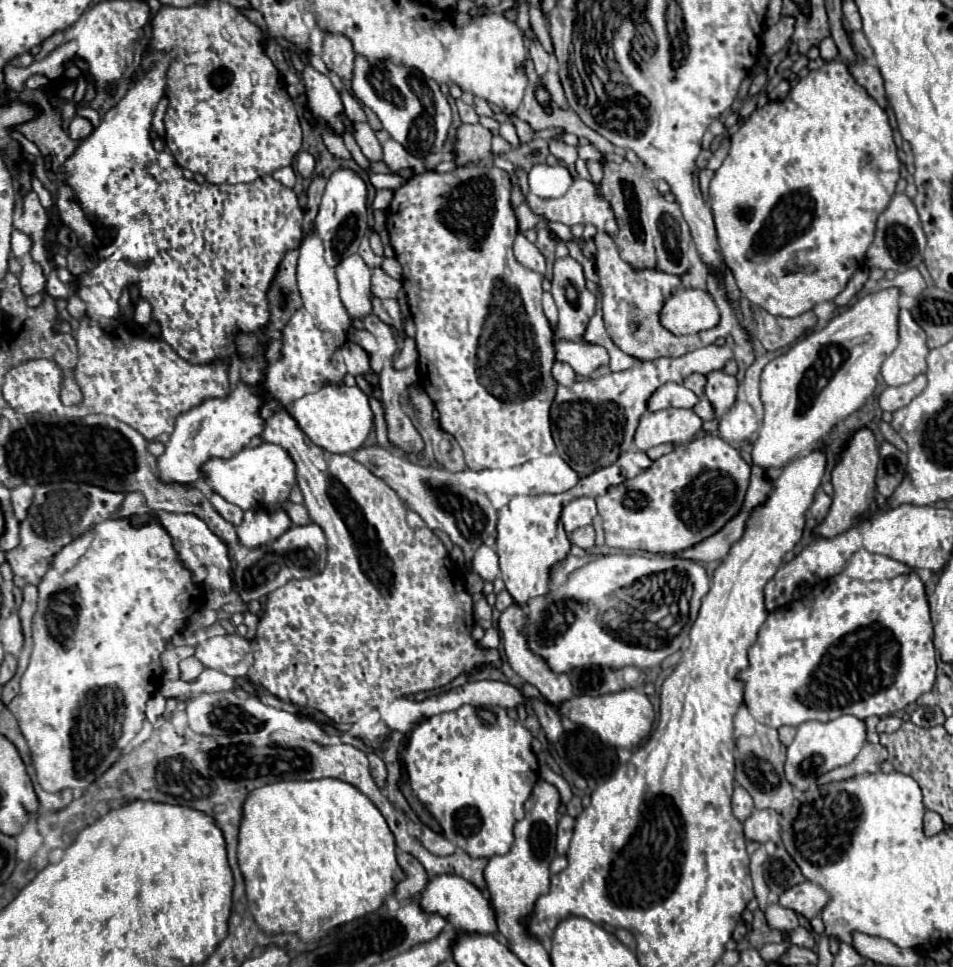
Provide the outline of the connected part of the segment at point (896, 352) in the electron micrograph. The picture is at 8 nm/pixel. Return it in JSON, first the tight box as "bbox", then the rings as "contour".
{"bbox":[880,294,928,387],"contour":[[[900,294],[898,307],[898,341],[892,353],[882,362],[880,374],[886,387],[900,387],[910,383],[916,375],[927,371],[928,345],[924,329],[914,321],[910,309],[916,303],[907,302]]]}

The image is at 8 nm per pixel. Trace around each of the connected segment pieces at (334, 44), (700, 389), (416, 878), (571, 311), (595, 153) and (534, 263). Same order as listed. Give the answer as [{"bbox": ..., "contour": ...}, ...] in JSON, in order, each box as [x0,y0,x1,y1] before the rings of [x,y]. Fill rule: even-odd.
[{"bbox":[320,33,354,81],"contour":[[[328,33],[324,37],[322,49],[320,49],[320,57],[326,63],[326,67],[330,71],[334,71],[340,79],[344,79],[344,81],[350,81],[352,79],[354,49],[352,49],[352,43],[350,43],[348,37]]]},{"bbox":[684,373,706,397],"contour":[[[692,373],[690,377],[686,377],[684,385],[686,385],[688,389],[692,389],[698,397],[702,397],[702,393],[704,393],[704,385],[706,385],[706,377],[704,377],[702,373]]]},{"bbox":[394,851,428,903],"contour":[[[400,851],[398,853],[398,863],[406,871],[406,879],[396,885],[394,897],[400,903],[404,903],[404,901],[410,901],[410,899],[418,897],[426,889],[426,885],[428,885],[428,873],[422,867],[422,863],[418,859],[414,859],[410,853],[402,853]]]},{"bbox":[550,257,596,341],"contour":[[[562,257],[556,259],[554,263],[554,277],[552,277],[552,289],[550,289],[560,319],[556,325],[556,339],[568,339],[568,341],[580,341],[582,333],[590,321],[590,317],[594,315],[594,305],[596,305],[596,297],[594,293],[590,293],[584,285],[584,272],[579,262],[574,261],[572,257]]]},{"bbox":[578,143,602,161],"contour":[[[592,143],[578,147],[578,157],[584,161],[602,161],[602,153]]]},{"bbox":[514,235,546,273],"contour":[[[518,235],[518,237],[516,237],[514,257],[518,259],[518,263],[522,263],[524,267],[528,267],[528,269],[532,269],[532,271],[538,271],[538,273],[544,273],[544,271],[546,271],[544,255],[542,255],[542,253],[536,249],[536,245],[530,243],[524,235]]]}]

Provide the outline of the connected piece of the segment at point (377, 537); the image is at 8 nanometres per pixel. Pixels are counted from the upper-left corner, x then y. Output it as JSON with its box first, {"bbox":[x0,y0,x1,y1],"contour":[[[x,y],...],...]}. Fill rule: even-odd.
{"bbox":[200,399,501,745],"contour":[[[268,399],[264,405],[262,405],[262,409],[260,409],[260,417],[264,419],[264,431],[262,431],[262,439],[264,441],[268,441],[268,443],[276,443],[276,445],[280,445],[280,447],[284,447],[288,453],[290,453],[290,457],[294,459],[294,463],[296,463],[296,469],[298,469],[298,485],[300,485],[300,489],[302,489],[302,495],[304,495],[304,505],[306,505],[306,509],[308,509],[308,513],[310,513],[310,519],[314,521],[314,523],[318,523],[322,529],[324,529],[324,533],[326,533],[326,539],[328,539],[328,563],[326,563],[326,569],[322,571],[322,573],[318,573],[318,575],[314,575],[314,577],[308,577],[308,579],[294,579],[294,581],[288,581],[284,587],[280,587],[280,589],[276,589],[276,591],[272,591],[270,595],[268,595],[268,603],[266,603],[266,609],[264,609],[264,613],[262,613],[262,617],[260,617],[260,623],[258,623],[258,633],[256,633],[256,637],[254,637],[254,641],[252,641],[252,649],[254,649],[254,665],[252,665],[252,669],[248,671],[248,679],[254,683],[254,685],[260,685],[260,687],[264,687],[266,691],[270,691],[271,694],[258,694],[257,697],[259,699],[259,703],[255,703],[255,707],[243,708],[245,711],[250,713],[255,718],[261,720],[263,722],[263,727],[255,732],[255,733],[234,733],[234,735],[208,735],[208,736],[200,736],[200,737],[222,737],[222,741],[224,743],[240,743],[240,741],[246,741],[248,745],[268,745],[270,741],[266,741],[267,737],[267,728],[280,728],[280,713],[284,711],[284,713],[302,713],[300,708],[306,708],[306,715],[319,723],[329,724],[330,719],[334,721],[334,723],[355,723],[358,722],[360,717],[364,717],[370,713],[376,705],[378,705],[378,701],[382,699],[382,705],[377,707],[376,709],[380,709],[380,707],[384,707],[384,705],[388,705],[388,703],[392,703],[394,699],[398,699],[398,697],[408,697],[409,695],[416,695],[416,693],[424,693],[424,691],[434,691],[434,689],[438,689],[450,683],[450,681],[454,681],[454,677],[458,677],[458,675],[462,675],[462,673],[466,673],[466,675],[470,676],[472,672],[476,670],[476,665],[487,665],[493,668],[499,668],[501,666],[501,657],[500,653],[498,653],[498,649],[484,649],[484,647],[480,647],[480,643],[478,641],[474,641],[472,639],[472,633],[470,633],[470,625],[468,625],[468,621],[466,618],[474,618],[473,617],[473,600],[471,595],[466,591],[465,587],[465,579],[463,571],[458,568],[450,559],[448,559],[448,551],[444,549],[444,545],[442,545],[442,541],[430,531],[430,529],[412,529],[412,527],[408,527],[408,523],[406,523],[406,507],[400,503],[400,497],[396,495],[396,491],[394,489],[390,489],[380,477],[374,477],[362,463],[358,463],[358,461],[354,461],[352,459],[352,455],[350,453],[328,453],[326,449],[322,449],[322,447],[318,447],[318,445],[314,445],[308,437],[306,437],[306,433],[298,427],[298,423],[296,423],[296,419],[288,413],[288,409],[284,407],[284,405],[280,405],[276,399]]]}

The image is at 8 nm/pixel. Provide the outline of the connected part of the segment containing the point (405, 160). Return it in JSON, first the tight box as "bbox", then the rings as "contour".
{"bbox":[384,139,424,175],"contour":[[[388,139],[384,143],[384,163],[392,169],[392,171],[400,171],[400,169],[412,169],[414,175],[424,173],[424,161],[416,159],[414,155],[406,153],[406,149],[402,145],[398,145],[394,139]]]}

